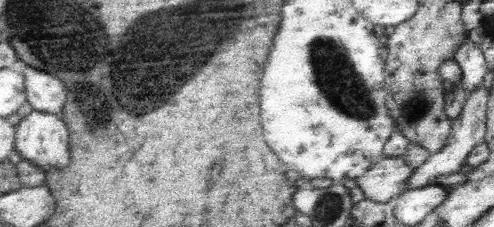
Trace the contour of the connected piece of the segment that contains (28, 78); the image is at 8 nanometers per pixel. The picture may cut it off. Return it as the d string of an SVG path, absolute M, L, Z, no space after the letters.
M26 65L22 73L27 101L36 111L61 114L66 101L64 82L41 69Z

